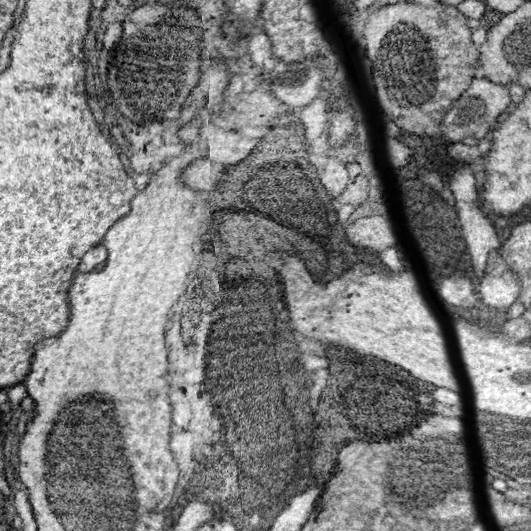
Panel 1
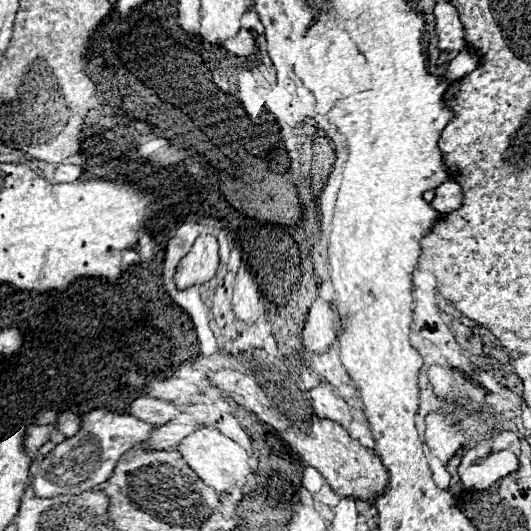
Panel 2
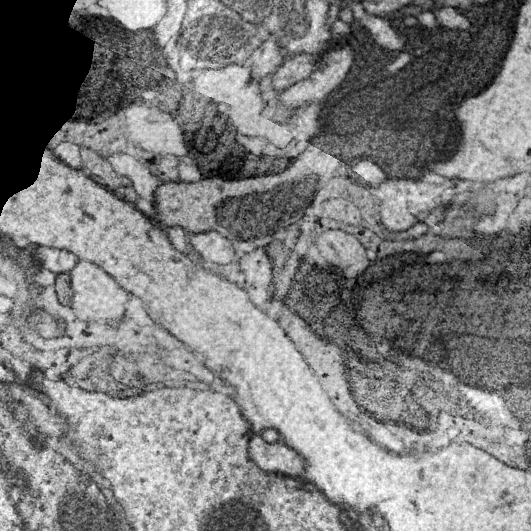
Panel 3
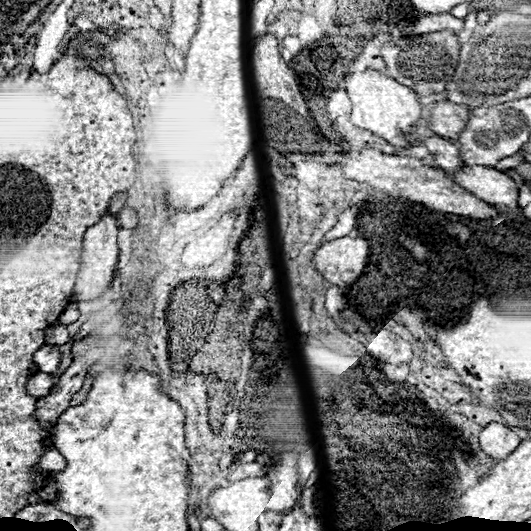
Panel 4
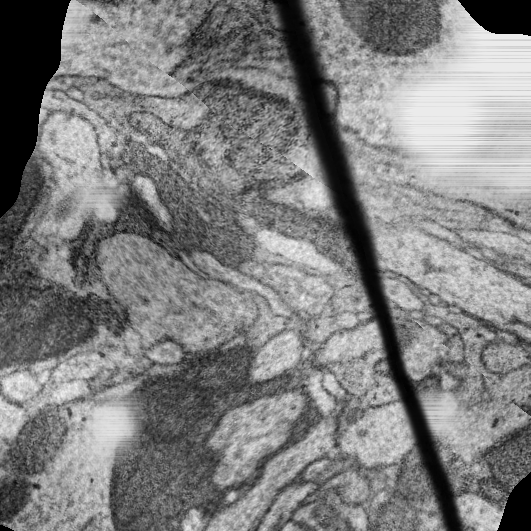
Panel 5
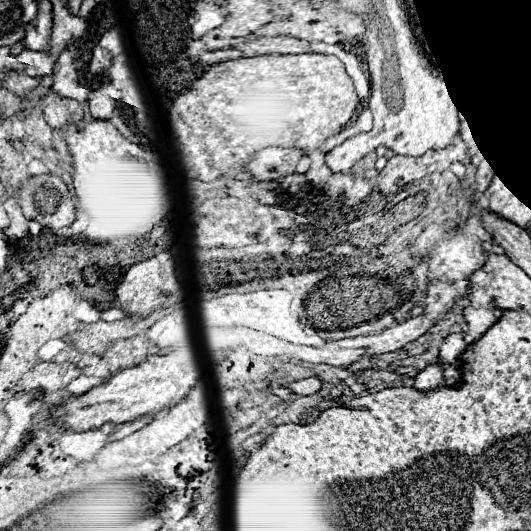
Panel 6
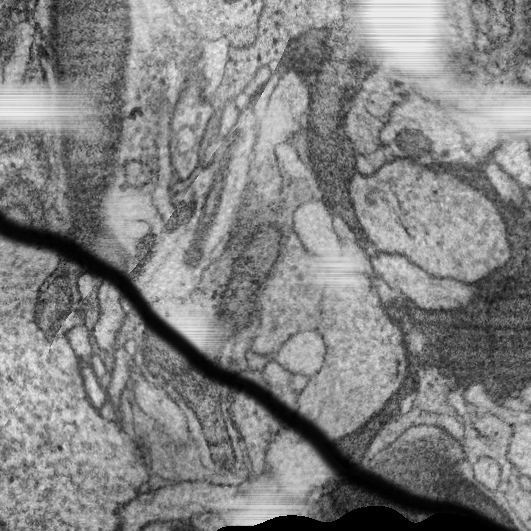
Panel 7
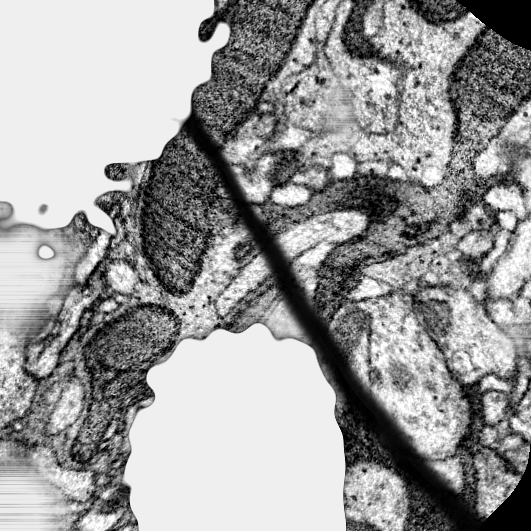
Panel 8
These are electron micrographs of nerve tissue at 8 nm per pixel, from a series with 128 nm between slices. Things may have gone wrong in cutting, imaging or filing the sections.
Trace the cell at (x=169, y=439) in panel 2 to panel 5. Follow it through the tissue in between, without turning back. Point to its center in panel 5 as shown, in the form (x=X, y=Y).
(x=353, y=487)

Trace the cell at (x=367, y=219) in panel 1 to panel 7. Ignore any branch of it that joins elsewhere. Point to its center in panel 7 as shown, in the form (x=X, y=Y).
(x=426, y=292)

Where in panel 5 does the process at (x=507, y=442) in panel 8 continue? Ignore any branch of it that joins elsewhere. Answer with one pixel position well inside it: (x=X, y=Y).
(x=191, y=523)

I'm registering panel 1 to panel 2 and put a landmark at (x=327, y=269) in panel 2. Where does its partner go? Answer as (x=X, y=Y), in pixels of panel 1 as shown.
(x=220, y=178)

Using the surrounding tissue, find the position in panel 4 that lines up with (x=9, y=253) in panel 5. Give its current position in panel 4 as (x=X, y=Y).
(x=400, y=494)

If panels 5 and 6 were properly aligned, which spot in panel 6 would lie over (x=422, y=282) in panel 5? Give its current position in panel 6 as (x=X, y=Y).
(x=154, y=366)

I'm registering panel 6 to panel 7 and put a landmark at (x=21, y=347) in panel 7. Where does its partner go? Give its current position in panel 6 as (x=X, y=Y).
(x=431, y=400)

